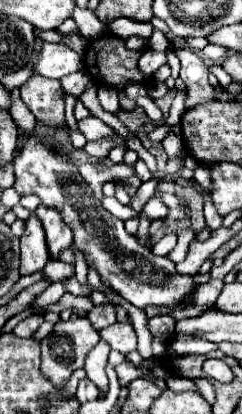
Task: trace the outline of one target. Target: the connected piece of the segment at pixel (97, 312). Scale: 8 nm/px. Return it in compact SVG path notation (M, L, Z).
M102 304L102 306L94 306L90 312L88 312L88 320L92 322L92 326L96 330L102 330L102 328L108 328L116 322L116 308L114 304Z

